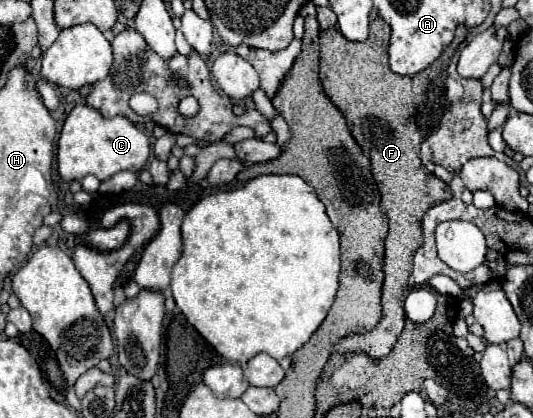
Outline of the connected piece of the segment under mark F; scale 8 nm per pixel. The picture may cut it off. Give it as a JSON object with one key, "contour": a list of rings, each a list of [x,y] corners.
{"contour":[[[377,17],[371,23],[367,41],[347,41],[335,27],[321,31],[319,37],[319,79],[327,97],[345,115],[351,135],[369,157],[371,173],[381,193],[381,207],[389,217],[389,235],[385,239],[383,265],[382,317],[379,325],[369,333],[347,335],[335,345],[337,353],[367,353],[375,359],[385,357],[403,331],[403,291],[411,275],[413,255],[423,241],[421,219],[429,207],[453,197],[445,181],[437,179],[435,175],[431,179],[431,173],[419,159],[419,147],[425,127],[441,123],[441,117],[445,111],[449,111],[449,101],[445,95],[447,67],[453,53],[466,38],[467,29],[459,25],[453,43],[441,53],[441,57],[413,77],[401,77],[389,69],[387,52],[390,35],[389,23]]]}

